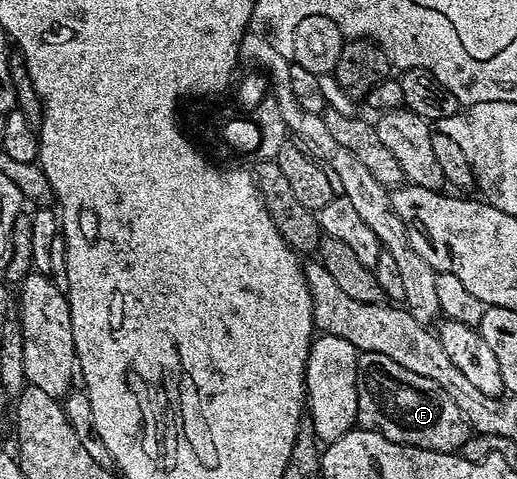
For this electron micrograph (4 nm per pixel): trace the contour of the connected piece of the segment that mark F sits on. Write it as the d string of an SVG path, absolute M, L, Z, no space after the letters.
M376 352L359 353L357 424L398 444L434 452L458 453L473 434L457 402L453 402L433 378L421 378L421 374L413 374L413 370L397 366L393 358L385 358L385 354Z

